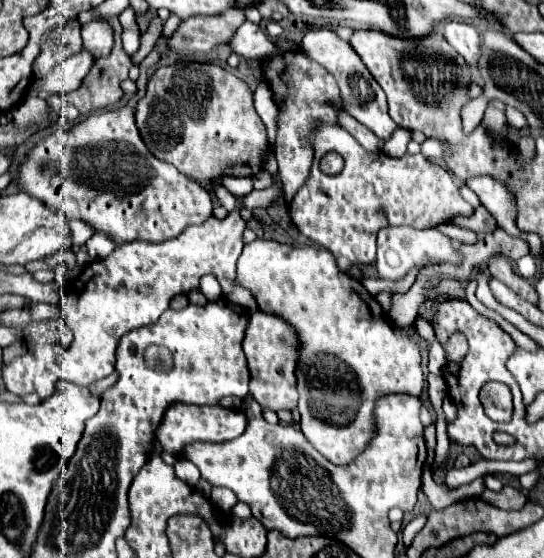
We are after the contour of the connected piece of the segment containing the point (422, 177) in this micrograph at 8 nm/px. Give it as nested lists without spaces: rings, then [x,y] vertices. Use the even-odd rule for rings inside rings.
[[[317,126],[317,134],[313,138],[315,148],[315,160],[311,168],[311,176],[307,182],[297,190],[293,202],[291,202],[291,220],[299,228],[303,236],[307,236],[311,242],[319,244],[321,248],[329,250],[337,258],[337,266],[341,271],[349,274],[352,266],[367,266],[369,262],[375,262],[375,234],[383,226],[413,226],[413,228],[437,228],[441,224],[453,224],[453,218],[457,216],[471,216],[473,206],[467,204],[459,196],[459,186],[455,184],[449,170],[445,170],[439,164],[429,162],[421,154],[405,154],[405,158],[391,158],[385,152],[367,152],[361,144],[355,142],[355,138],[343,130],[341,126]],[[327,152],[337,152],[345,160],[345,168],[337,176],[327,176],[319,168],[319,160]]]

